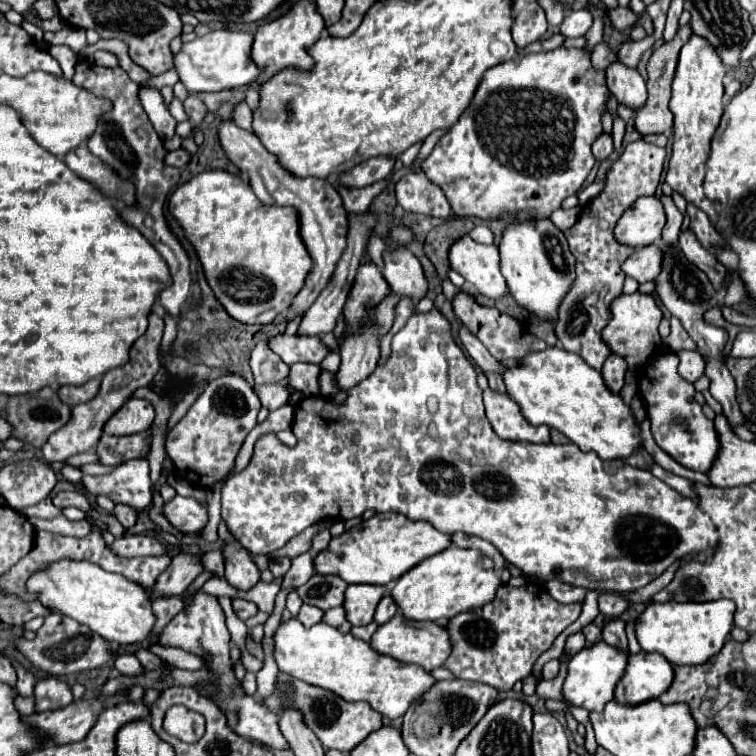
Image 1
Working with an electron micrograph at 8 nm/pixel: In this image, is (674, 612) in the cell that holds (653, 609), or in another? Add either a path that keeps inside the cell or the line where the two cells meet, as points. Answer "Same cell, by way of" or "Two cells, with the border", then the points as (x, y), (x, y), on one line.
Same cell, by way of (664, 613)

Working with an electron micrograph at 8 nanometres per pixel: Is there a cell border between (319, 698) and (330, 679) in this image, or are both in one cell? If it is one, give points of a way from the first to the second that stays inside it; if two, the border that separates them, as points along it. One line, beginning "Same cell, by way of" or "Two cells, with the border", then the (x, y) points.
Two cells, with the border (279, 672), (291, 675), (304, 683), (327, 689), (346, 701), (366, 702), (383, 717)

